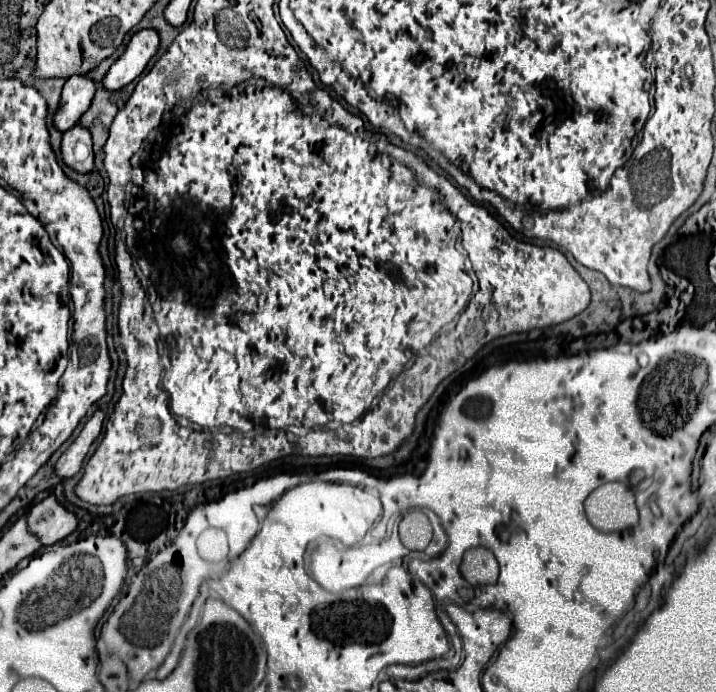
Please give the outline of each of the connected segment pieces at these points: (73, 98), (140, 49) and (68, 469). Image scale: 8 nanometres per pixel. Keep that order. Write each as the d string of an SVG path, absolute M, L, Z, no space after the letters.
M72 76L66 80L62 96L60 96L60 106L54 114L54 128L60 132L70 130L72 126L78 124L82 114L88 110L92 96L96 92L98 84L90 80L88 76Z
M156 30L136 32L130 38L124 54L116 60L116 64L110 66L100 86L108 92L116 92L126 84L130 84L136 76L142 74L142 70L146 68L146 62L156 54L158 44L160 44L160 38Z
M96 410L92 414L92 418L84 424L82 432L76 436L76 440L68 446L68 450L58 458L58 462L54 464L54 474L58 478L70 478L76 476L82 470L82 462L88 456L88 450L92 446L92 442L98 438L100 428L102 428L102 420L104 420L104 412Z

